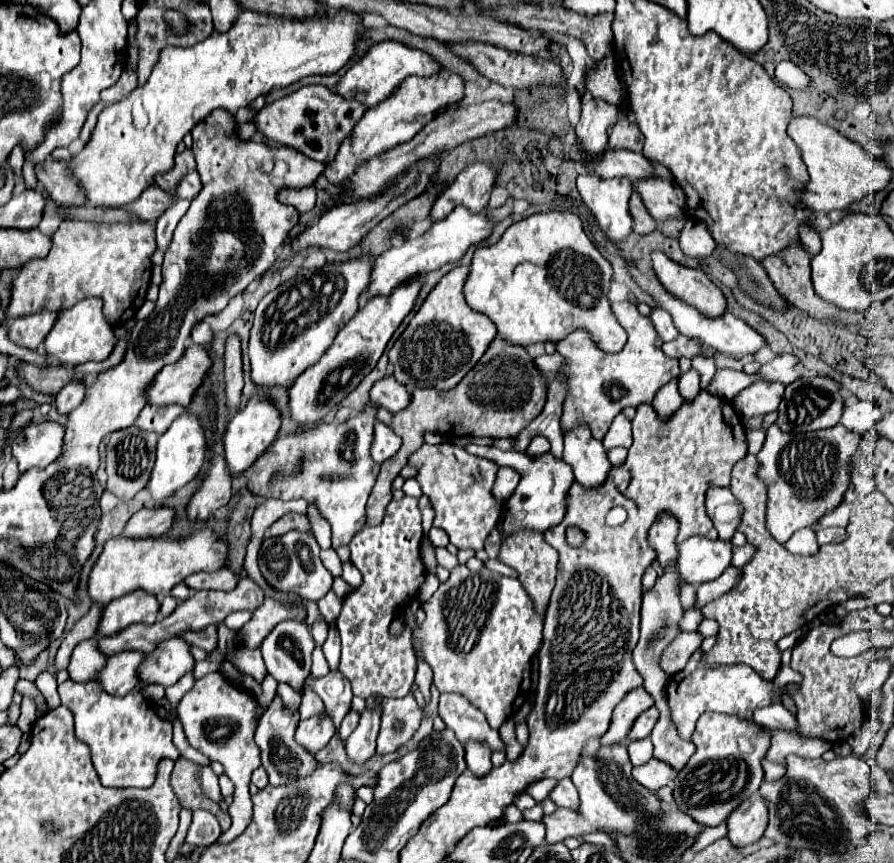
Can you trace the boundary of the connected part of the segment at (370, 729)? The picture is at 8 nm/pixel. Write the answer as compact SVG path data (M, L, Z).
M366 709L354 733L346 739L346 753L354 765L364 765L376 753L378 729L380 729L380 711Z

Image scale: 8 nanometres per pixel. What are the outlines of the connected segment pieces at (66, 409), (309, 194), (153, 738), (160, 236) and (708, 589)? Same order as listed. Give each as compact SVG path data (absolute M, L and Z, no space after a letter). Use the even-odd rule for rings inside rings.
M70 381L68 385L64 385L58 395L56 395L56 405L58 405L58 411L60 413L70 413L72 409L76 409L82 399L86 395L86 383L84 381Z
M302 187L302 189L284 189L280 193L282 203L290 203L294 205L300 213L306 213L314 207L316 203L316 191L314 187Z
M68 679L58 685L60 701L70 707L74 715L76 737L90 747L92 763L106 787L150 787L154 783L156 765L162 757L178 759L180 753L172 745L172 723L158 715L158 707L148 701L138 689L132 689L124 697L102 691L98 681L76 683ZM126 765L134 767L126 779Z
M176 199L176 203L162 217L158 217L158 221L156 221L156 241L158 241L160 251L166 251L166 247L170 245L172 231L178 225L180 217L188 211L188 207L190 207L190 201Z
M730 565L718 579L706 581L706 583L698 585L698 587L696 587L696 593L698 593L698 603L696 603L696 607L702 609L708 601L712 601L712 599L728 593L728 591L738 583L740 575L742 575L742 569Z

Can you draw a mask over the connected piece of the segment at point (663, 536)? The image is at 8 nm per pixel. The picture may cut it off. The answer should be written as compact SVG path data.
M658 515L654 527L650 527L648 531L648 541L650 547L654 547L656 551L660 567L672 563L678 557L676 535L678 535L678 519L674 519L674 515Z

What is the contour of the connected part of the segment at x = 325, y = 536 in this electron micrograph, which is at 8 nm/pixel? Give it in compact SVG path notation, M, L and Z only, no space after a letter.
M308 503L308 511L306 511L312 531L316 535L316 541L320 543L322 549L330 547L330 525L326 523L326 519L322 519L322 515L318 515L318 507L312 507L312 503Z

